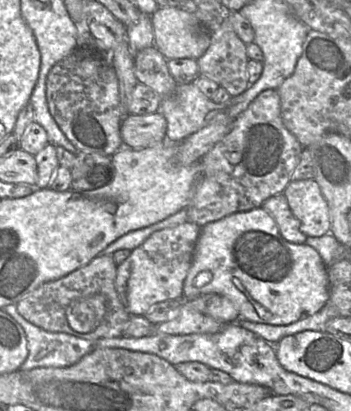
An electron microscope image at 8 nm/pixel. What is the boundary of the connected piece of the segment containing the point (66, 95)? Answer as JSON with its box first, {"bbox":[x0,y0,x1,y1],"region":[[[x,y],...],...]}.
{"bbox":[46,47,122,156],"region":[[[76,47],[51,68],[46,97],[50,114],[78,152],[112,156],[122,147],[119,84],[107,56],[94,48]]]}

